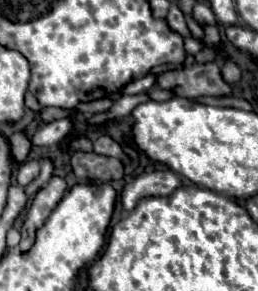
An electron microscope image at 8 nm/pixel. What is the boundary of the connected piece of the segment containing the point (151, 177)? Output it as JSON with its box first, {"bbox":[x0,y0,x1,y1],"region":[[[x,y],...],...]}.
{"bbox":[121,171,181,211],"region":[[[151,171],[135,177],[129,185],[125,185],[121,193],[123,207],[127,211],[135,209],[135,205],[143,197],[153,197],[153,195],[171,195],[177,187],[181,187],[181,179],[173,171]]]}

